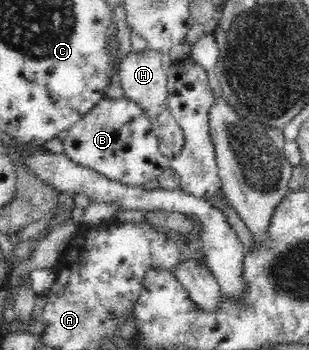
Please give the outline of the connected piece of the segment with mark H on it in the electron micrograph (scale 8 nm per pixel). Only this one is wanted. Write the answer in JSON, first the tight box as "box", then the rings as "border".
{"box":[118,47,184,157],"border":[[[148,47],[144,51],[132,50],[118,68],[123,98],[135,102],[147,114],[151,128],[158,137],[159,149],[167,157],[177,157],[184,146],[184,132],[171,115],[168,104],[168,73],[172,64],[169,53],[155,52]]]}

